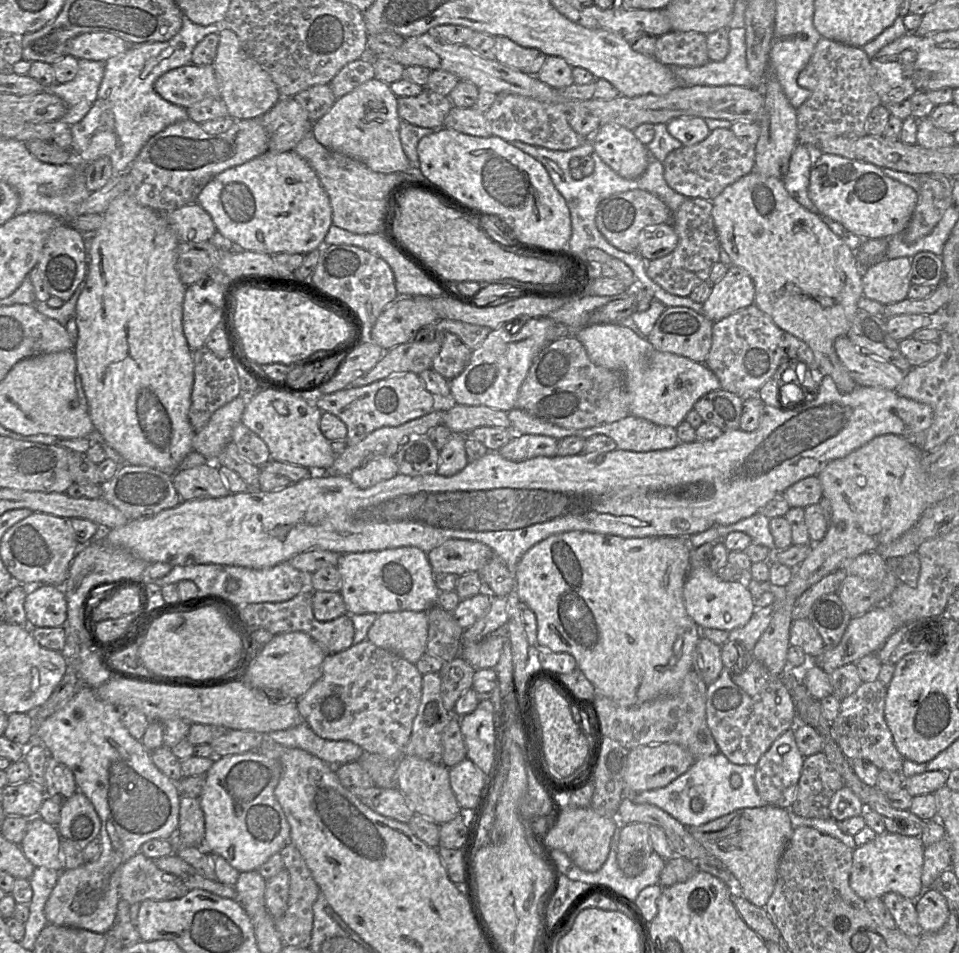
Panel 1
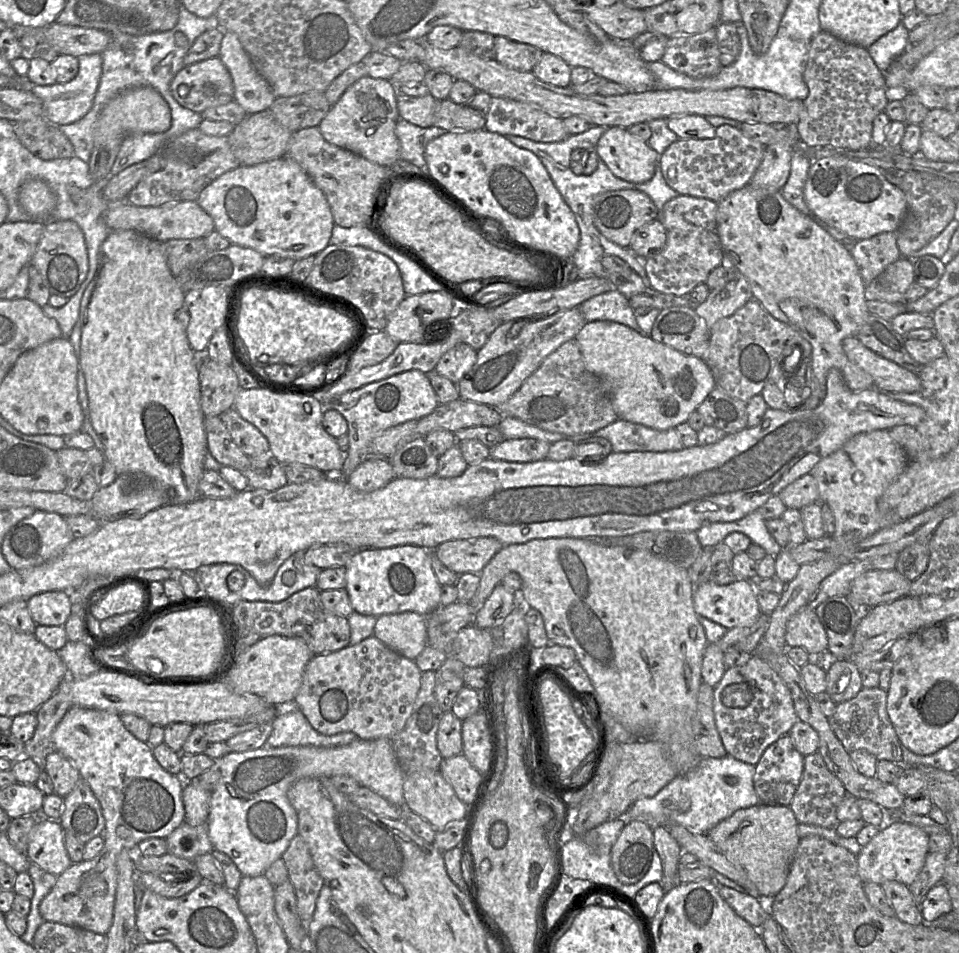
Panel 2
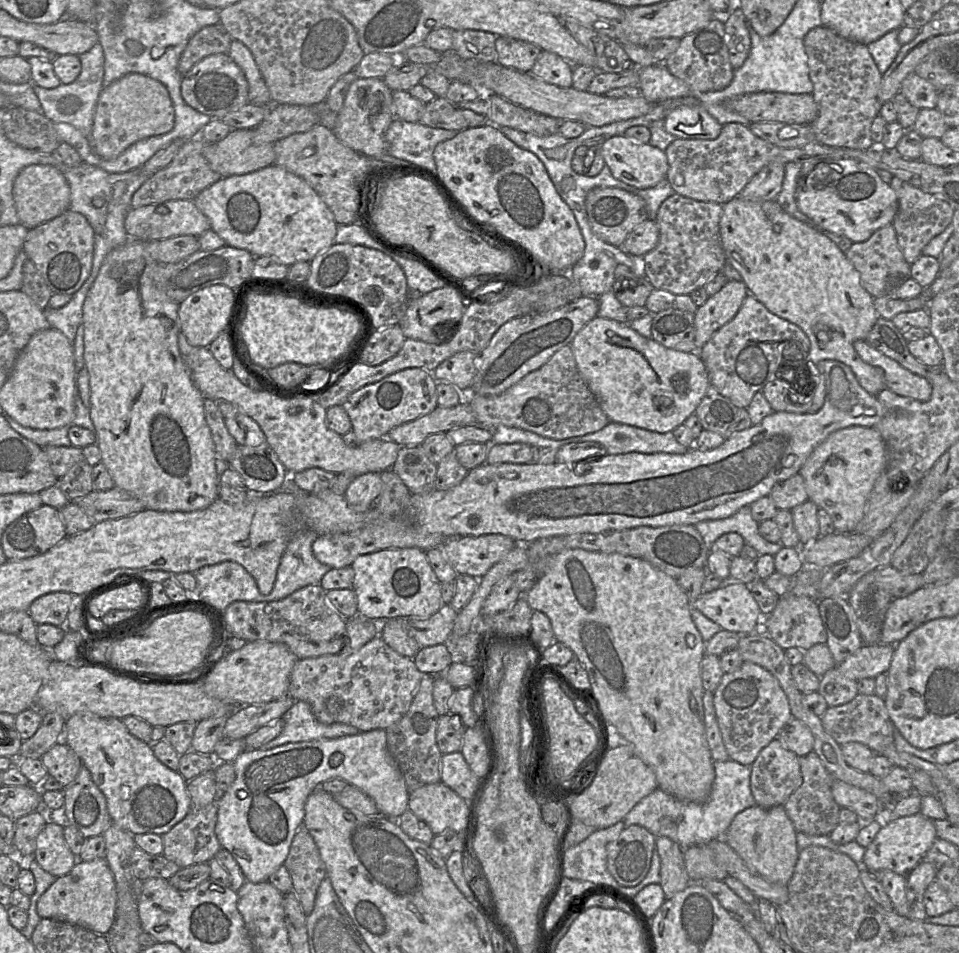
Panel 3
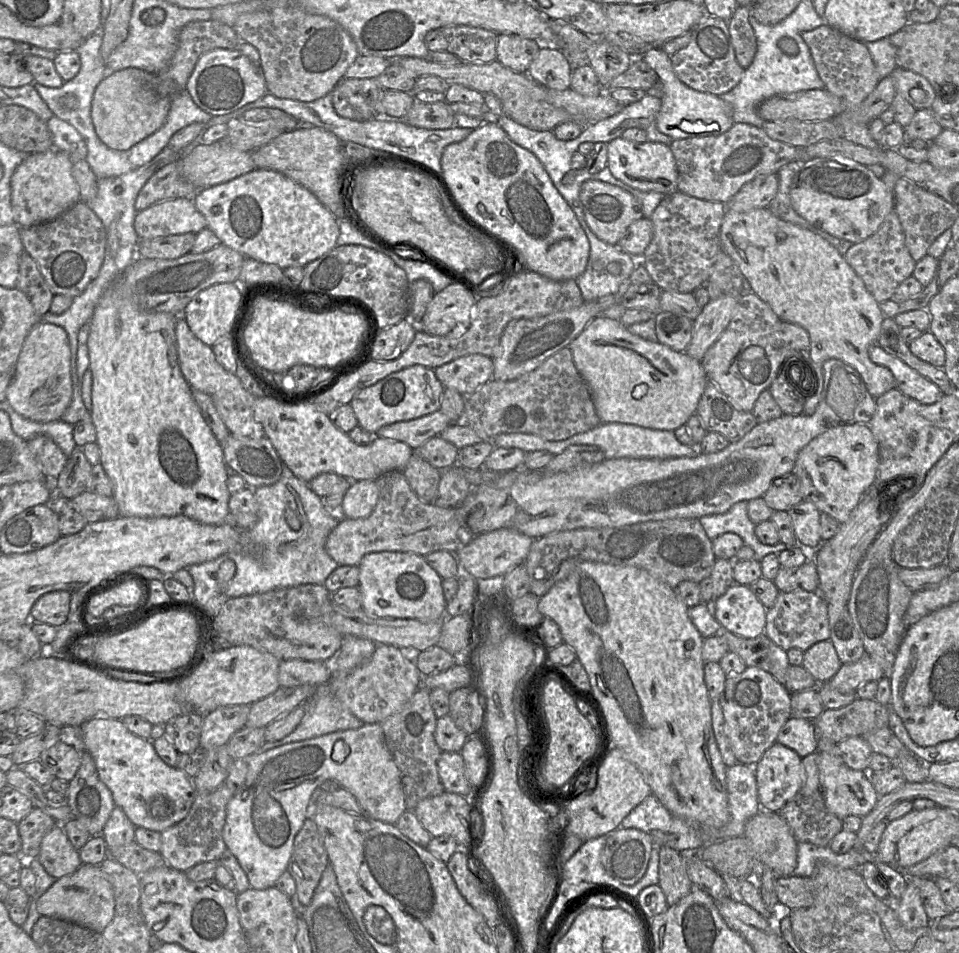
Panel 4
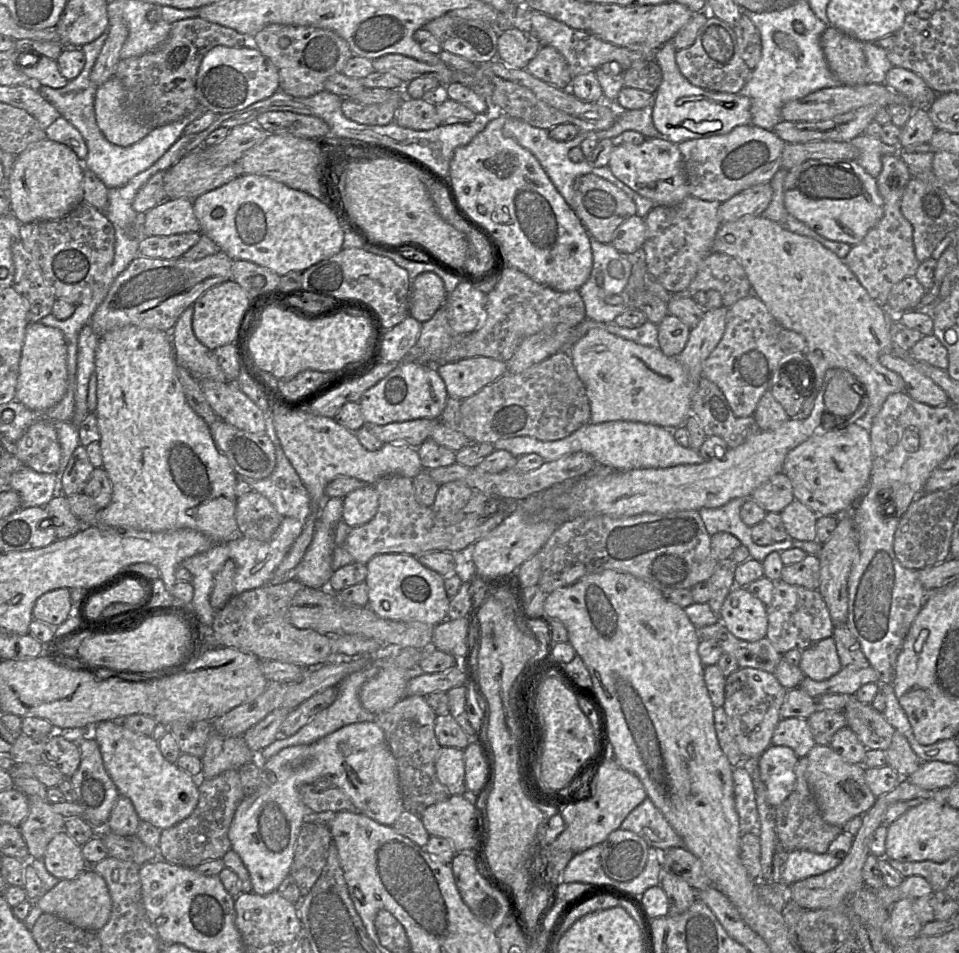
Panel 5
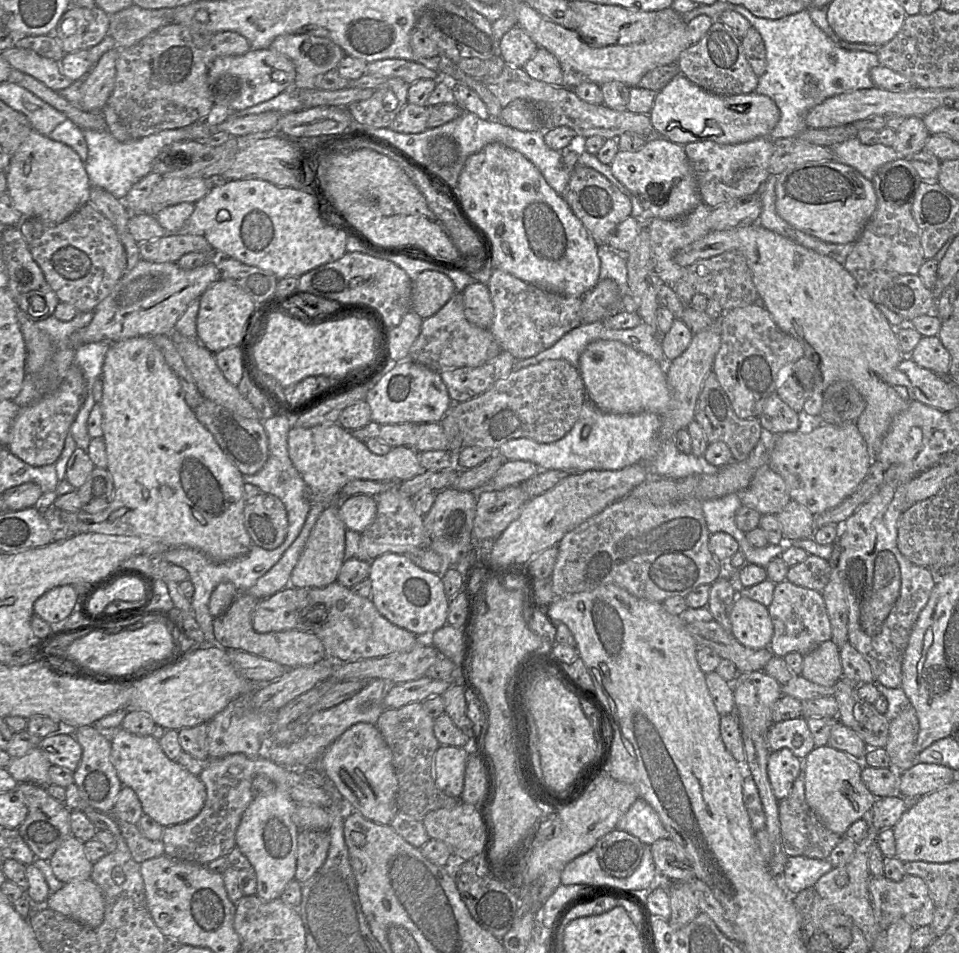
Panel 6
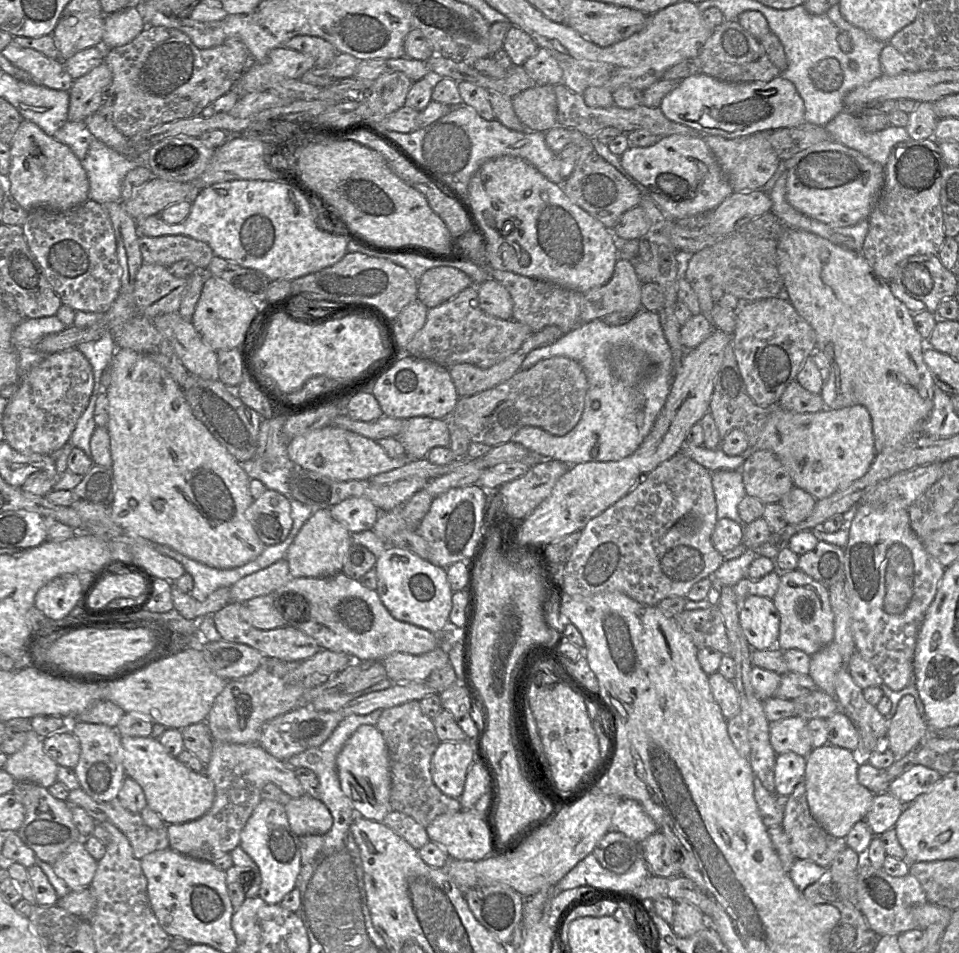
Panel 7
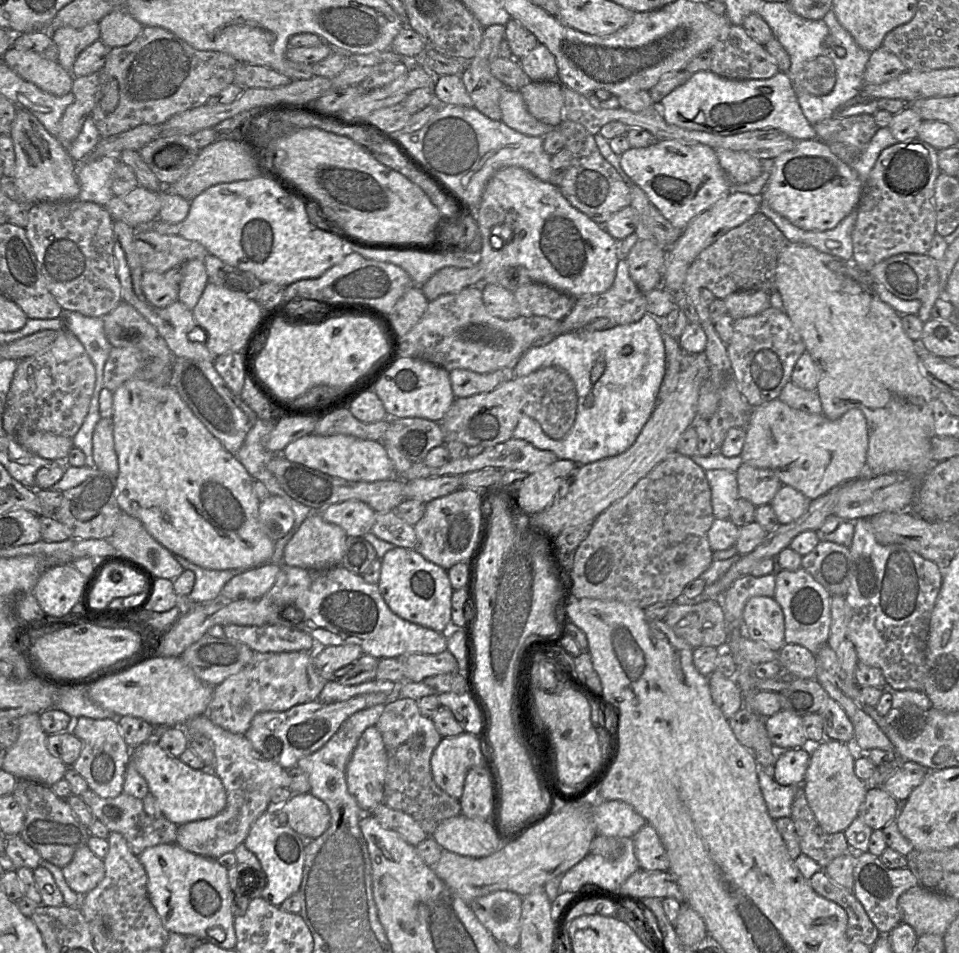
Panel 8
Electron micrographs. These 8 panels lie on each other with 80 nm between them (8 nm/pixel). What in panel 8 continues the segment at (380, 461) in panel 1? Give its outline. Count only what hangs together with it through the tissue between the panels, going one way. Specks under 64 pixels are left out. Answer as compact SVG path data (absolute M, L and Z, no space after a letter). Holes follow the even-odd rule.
M347 500L314 511L327 522L340 526L348 537L363 537L370 532L377 515L368 504L359 500Z

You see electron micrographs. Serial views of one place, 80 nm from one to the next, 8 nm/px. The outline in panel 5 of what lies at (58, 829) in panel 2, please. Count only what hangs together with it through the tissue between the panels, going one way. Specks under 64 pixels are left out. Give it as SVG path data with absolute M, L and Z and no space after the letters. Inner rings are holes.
M66 831L57 833L48 843L42 859L47 871L59 880L78 876L89 868L81 847Z

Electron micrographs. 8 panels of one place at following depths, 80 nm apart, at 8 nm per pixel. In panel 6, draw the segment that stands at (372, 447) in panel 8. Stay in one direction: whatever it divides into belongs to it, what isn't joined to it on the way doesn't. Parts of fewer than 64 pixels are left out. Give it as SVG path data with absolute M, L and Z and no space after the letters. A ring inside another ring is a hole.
M338 423L321 424L313 427L303 428L292 426L287 436L288 455L301 474L305 484L311 488L316 488L323 494L339 495L340 489L348 482L360 480L382 480L382 481L405 481L424 470L419 463L419 453L408 446L397 446L385 455L376 455L372 453L361 440L358 440L353 434Z

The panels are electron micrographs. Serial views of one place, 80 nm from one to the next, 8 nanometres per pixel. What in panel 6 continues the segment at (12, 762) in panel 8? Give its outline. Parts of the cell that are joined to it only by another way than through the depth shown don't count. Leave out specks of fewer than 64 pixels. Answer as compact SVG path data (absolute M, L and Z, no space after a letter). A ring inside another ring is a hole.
M37 747L20 758L11 759L6 769L18 783L29 782L47 786L50 785L48 770L51 765Z

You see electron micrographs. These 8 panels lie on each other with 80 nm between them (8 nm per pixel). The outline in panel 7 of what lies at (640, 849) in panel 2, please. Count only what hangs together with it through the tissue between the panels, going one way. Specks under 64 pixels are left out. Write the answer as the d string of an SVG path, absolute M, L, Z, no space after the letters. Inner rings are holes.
M608 831L592 853L605 869L625 873L637 858L637 844L621 832Z

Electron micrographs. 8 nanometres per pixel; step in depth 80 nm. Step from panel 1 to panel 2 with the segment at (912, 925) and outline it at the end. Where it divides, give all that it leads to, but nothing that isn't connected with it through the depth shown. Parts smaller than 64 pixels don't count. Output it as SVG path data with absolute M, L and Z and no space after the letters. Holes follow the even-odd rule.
M886 881L880 886L900 921L910 925L924 922L920 907L914 901L908 886L896 881Z

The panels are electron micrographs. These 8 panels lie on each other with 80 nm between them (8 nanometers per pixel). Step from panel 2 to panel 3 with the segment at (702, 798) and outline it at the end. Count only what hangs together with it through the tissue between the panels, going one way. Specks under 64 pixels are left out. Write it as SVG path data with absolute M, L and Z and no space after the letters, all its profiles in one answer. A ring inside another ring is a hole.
M731 759L714 761L715 779L709 798L704 803L680 801L657 788L639 801L624 817L625 827L639 825L654 836L665 836L678 843L683 849L692 845L708 844L724 836L734 817L756 804L751 791L751 767Z

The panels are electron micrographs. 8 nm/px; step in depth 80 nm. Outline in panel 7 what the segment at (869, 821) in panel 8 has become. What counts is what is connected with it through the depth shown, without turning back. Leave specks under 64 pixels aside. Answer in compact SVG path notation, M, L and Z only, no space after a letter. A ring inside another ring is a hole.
M891 793L874 796L873 803L864 820L874 836L880 836L895 825L902 812L902 802Z

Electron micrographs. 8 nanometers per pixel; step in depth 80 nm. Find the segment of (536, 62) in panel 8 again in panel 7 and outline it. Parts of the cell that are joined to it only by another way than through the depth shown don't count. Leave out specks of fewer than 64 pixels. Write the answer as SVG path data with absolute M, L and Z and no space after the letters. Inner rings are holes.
M538 48L537 52L522 66L538 85L556 85L563 81L561 67L545 48Z

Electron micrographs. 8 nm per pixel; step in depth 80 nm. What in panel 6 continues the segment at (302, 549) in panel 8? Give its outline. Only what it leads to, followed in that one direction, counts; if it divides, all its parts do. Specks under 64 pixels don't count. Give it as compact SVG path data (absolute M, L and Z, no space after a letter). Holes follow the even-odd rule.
M337 504L324 508L318 517L297 564L290 576L293 587L325 587L337 580L344 561L346 527L340 517Z

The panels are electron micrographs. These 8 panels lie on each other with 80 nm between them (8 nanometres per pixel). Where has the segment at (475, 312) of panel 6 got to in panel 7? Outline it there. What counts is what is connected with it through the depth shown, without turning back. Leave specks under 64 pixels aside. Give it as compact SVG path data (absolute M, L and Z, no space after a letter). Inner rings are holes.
M488 278L477 286L480 308L489 316L511 320L513 301L508 290L499 282Z

